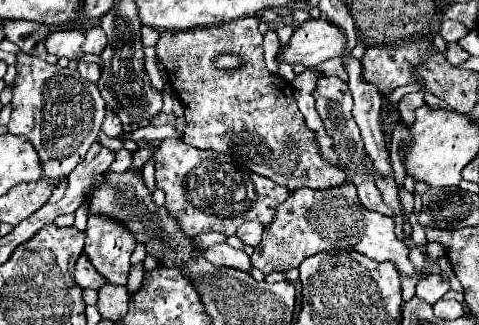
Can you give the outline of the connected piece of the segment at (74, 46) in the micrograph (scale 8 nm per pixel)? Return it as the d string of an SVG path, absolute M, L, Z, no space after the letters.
M60 29L54 31L46 37L46 51L50 55L56 57L68 57L74 61L92 61L92 63L100 63L100 57L96 55L86 55L82 51L82 39L84 33L80 29Z

